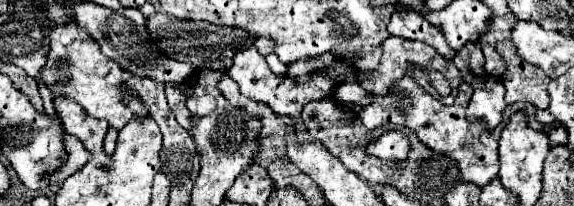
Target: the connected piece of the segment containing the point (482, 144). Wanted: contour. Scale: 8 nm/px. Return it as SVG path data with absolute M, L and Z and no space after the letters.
M408 69L406 77L402 81L398 81L386 97L374 95L374 103L368 107L362 107L358 117L362 119L362 123L366 125L368 131L384 127L386 123L396 123L396 125L408 127L410 131L416 131L418 139L426 147L456 161L460 175L464 175L462 177L464 181L470 181L478 187L484 187L486 183L490 183L498 175L498 133L500 131L496 129L494 133L488 133L482 123L476 123L476 121L468 123L466 121L464 111L466 111L466 105L468 105L472 93L474 93L472 85L462 83L454 105L446 107L440 101L436 101L434 97L430 97L422 87L418 87L414 83L412 69Z

